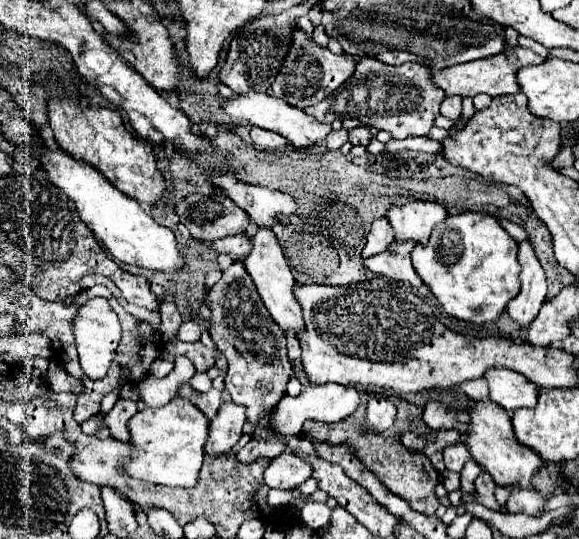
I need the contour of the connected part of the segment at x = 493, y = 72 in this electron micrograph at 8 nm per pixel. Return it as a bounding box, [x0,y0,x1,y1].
[434,47,548,97]

